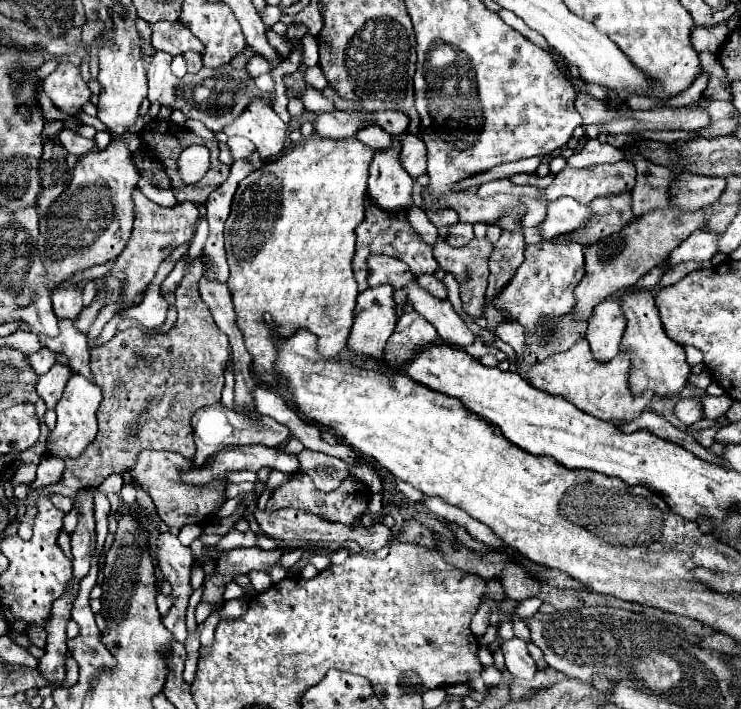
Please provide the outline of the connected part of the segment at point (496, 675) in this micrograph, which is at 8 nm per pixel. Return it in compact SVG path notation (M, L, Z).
M483 667L481 677L483 677L485 685L499 685L503 681L503 675L495 667Z

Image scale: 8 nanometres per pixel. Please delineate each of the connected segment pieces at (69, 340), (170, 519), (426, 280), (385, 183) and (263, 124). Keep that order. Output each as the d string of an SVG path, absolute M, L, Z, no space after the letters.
M59 319L61 333L57 337L45 337L45 347L55 353L63 353L71 359L71 369L93 379L89 373L89 347L87 337L75 327L75 319Z
M141 451L137 455L137 461L133 467L127 469L127 473L141 485L143 491L147 491L157 507L157 515L163 523L169 527L181 529L187 523L205 523L207 517L219 509L219 505L225 501L225 485L227 481L213 481L209 485L185 485L179 477L181 469L191 469L191 461L181 457L179 453L169 451Z
M419 275L417 285L423 287L425 291L429 291L437 299L447 299L447 289L435 275Z
M399 145L397 149L389 149L389 153L377 153L369 165L369 191L367 195L377 203L379 209L387 211L387 213L403 213L413 205L413 179L405 173L405 169L401 167L401 163L397 161L397 153L399 153Z
M251 97L245 111L223 131L247 137L263 159L275 157L287 139L287 123L277 117L271 103L263 97Z

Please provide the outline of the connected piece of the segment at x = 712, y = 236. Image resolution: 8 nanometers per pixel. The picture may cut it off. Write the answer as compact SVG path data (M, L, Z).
M701 229L697 233L691 233L677 249L673 249L667 263L675 267L685 261L707 261L717 253L719 239L721 239L721 233L715 233L715 231Z

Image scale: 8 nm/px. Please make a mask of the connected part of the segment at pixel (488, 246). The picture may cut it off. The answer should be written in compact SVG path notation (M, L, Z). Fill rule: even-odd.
M437 237L437 243L433 245L433 257L437 259L439 267L445 269L445 271L449 271L459 281L459 293L461 293L463 309L471 317L479 317L483 313L485 289L487 289L487 277L489 277L487 259L489 259L491 251L493 251L493 243L487 237L485 239L473 239L465 247L451 247L445 237Z

